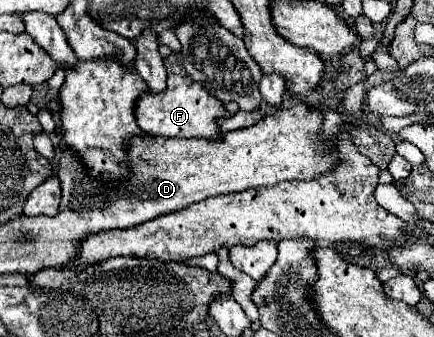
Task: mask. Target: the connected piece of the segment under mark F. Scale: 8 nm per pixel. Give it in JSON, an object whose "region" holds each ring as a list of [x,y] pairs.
{"region":[[[171,74],[167,78],[167,90],[161,94],[145,92],[137,102],[137,124],[143,132],[151,136],[165,136],[165,138],[205,138],[205,140],[221,140],[221,130],[217,120],[231,116],[223,102],[211,96],[199,82],[187,76]]]}

